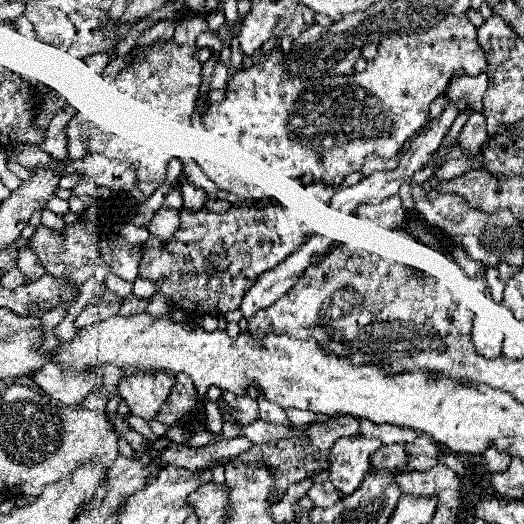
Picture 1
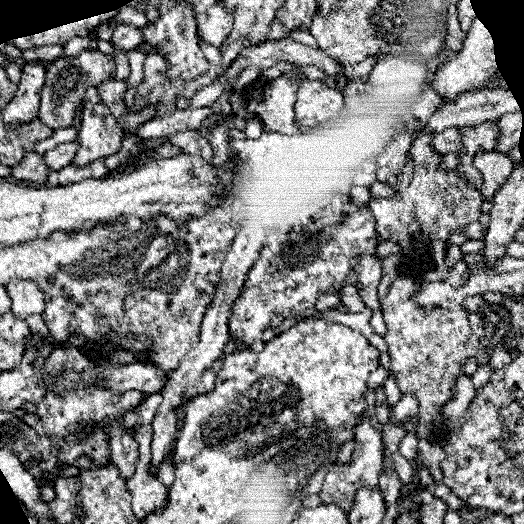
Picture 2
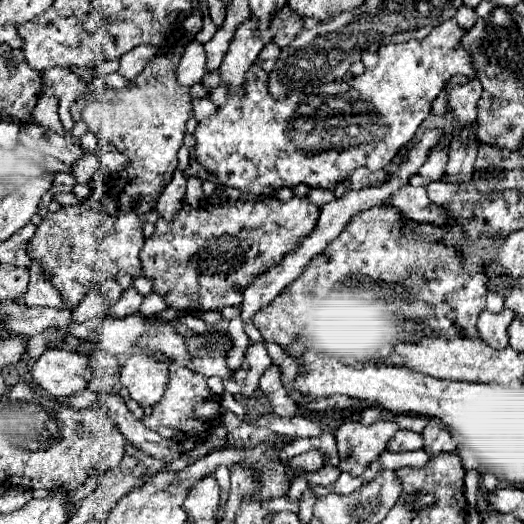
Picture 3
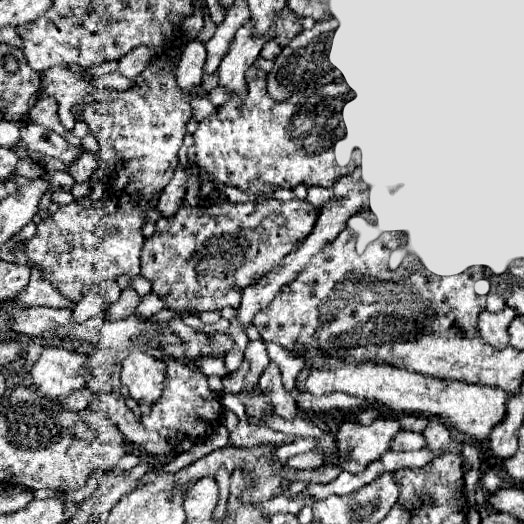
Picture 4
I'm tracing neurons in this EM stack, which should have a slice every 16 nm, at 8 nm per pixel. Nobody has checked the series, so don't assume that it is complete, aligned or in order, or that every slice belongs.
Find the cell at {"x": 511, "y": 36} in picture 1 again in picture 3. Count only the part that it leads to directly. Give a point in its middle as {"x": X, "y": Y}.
{"x": 503, "y": 63}

